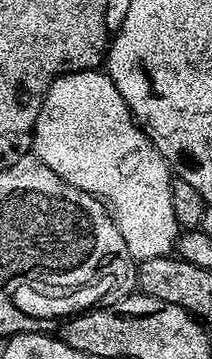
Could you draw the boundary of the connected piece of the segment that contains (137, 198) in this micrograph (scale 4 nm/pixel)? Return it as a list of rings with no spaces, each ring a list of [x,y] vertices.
[[[107,71],[68,72],[48,87],[36,119],[36,131],[32,134],[31,151],[37,160],[50,166],[58,178],[107,205],[133,260],[139,262],[173,255],[182,231],[180,223],[174,218],[174,205],[170,199],[174,173],[153,146],[152,139],[133,120],[131,110]]]

